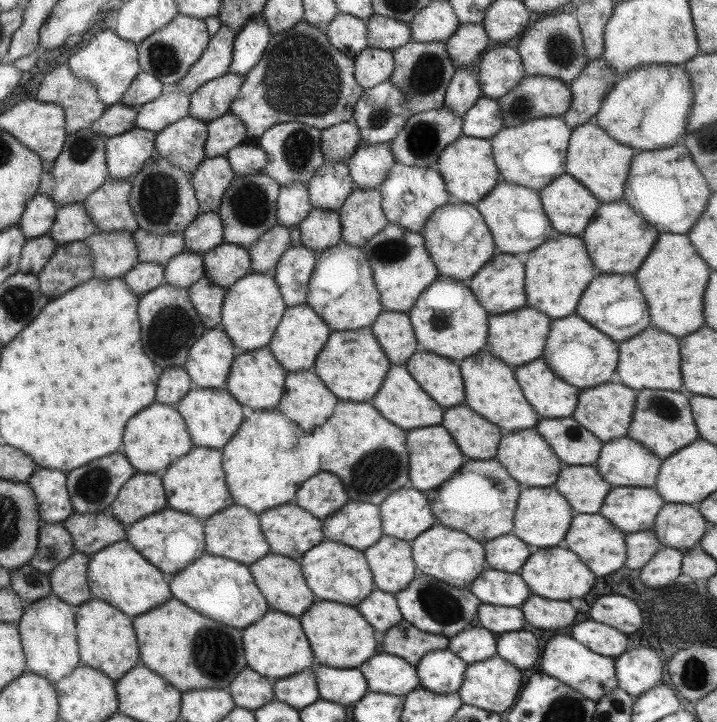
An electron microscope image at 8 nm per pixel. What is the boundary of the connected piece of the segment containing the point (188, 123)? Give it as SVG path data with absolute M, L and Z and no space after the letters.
M187 116L155 133L154 152L191 175L206 158L206 138L206 123Z

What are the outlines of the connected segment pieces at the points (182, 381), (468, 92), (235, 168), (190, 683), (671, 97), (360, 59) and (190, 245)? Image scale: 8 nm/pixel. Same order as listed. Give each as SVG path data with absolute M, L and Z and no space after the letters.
M171 366L161 370L155 388L155 402L175 406L185 396L193 382L184 367Z
M471 67L457 68L445 89L443 108L462 118L481 96L477 72Z
M244 143L230 148L225 158L229 161L234 175L251 175L261 172L267 162L267 155L261 147Z
M171 598L157 608L131 619L140 664L181 693L191 689L227 690L229 683L246 667L241 632L201 616L179 600Z
M651 64L631 69L604 96L593 122L619 144L639 150L669 148L685 134L693 102L691 83L683 65Z
M366 47L354 60L354 79L364 90L388 80L393 70L391 51Z
M199 213L183 233L183 245L187 252L203 255L223 243L222 226L218 213Z

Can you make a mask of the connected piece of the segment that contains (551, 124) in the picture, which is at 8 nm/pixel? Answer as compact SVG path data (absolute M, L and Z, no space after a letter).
M543 116L510 127L503 126L489 139L500 180L523 185L534 191L547 186L553 179L565 173L566 150L571 131L563 119L555 116Z

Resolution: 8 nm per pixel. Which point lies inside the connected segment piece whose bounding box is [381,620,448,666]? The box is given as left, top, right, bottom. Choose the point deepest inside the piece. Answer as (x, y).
(403, 640)

